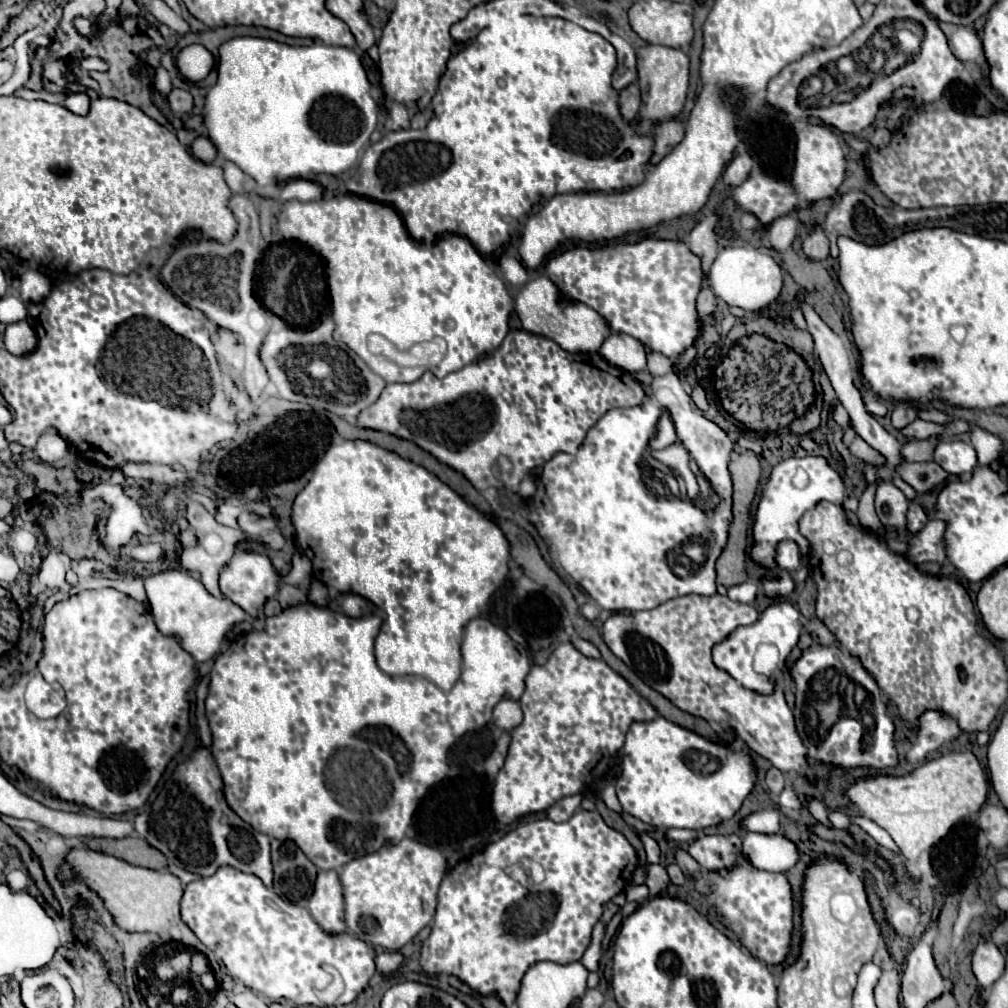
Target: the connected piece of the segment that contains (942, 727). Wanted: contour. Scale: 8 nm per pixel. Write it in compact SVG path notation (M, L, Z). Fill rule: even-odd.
M933 708L917 718L915 728L915 744L907 752L911 762L921 762L929 752L935 752L945 742L957 740L961 734L961 728L953 716Z

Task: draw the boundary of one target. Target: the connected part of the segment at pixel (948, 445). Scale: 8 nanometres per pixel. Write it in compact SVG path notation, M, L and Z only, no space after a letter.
M941 440L935 448L935 462L949 474L963 476L977 466L977 452L963 440Z

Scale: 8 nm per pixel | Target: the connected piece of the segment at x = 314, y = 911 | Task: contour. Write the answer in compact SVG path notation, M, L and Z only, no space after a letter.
M319 872L315 882L315 892L309 900L309 912L315 918L315 922L323 928L323 932L331 932L331 936L343 934L347 930L345 918L343 918L343 894L341 894L341 882L337 872Z

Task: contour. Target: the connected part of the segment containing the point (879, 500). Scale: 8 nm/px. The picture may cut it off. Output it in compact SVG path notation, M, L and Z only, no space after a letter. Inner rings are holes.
M879 482L875 492L875 510L883 526L895 526L905 534L905 514L909 500L893 482Z

